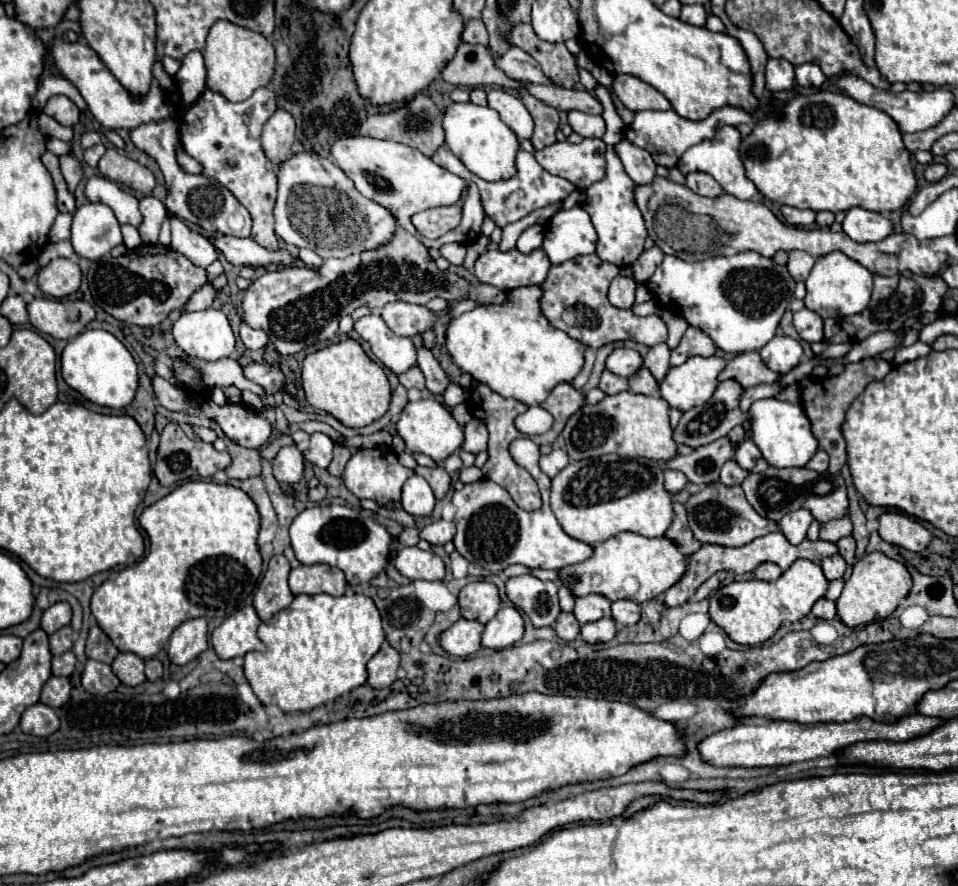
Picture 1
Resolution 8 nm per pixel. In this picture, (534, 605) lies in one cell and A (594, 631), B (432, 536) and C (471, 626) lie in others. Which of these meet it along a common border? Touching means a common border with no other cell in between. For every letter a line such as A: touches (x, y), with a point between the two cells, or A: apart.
A: apart
B: apart
C: apart

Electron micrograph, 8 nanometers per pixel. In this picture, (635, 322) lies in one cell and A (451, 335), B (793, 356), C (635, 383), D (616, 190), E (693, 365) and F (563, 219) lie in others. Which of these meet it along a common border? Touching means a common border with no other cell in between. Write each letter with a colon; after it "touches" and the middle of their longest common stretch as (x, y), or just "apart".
A: touches (552, 324)
B: apart
C: apart
D: touches (606, 261)
E: apart
F: touches (572, 258)

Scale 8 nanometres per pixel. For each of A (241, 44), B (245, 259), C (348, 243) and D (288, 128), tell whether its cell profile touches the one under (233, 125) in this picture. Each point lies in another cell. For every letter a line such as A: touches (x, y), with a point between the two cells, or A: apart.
A: touches (234, 101)
B: touches (263, 245)
C: touches (275, 202)
D: touches (260, 140)

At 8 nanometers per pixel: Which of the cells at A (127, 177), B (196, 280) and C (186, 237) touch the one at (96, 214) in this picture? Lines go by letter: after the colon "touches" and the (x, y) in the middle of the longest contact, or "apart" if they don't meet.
A: apart
B: touches (100, 258)
C: apart

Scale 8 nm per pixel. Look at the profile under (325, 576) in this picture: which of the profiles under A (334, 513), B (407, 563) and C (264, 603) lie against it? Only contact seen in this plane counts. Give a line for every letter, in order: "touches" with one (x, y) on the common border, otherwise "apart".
A: touches (331, 566)
B: apart
C: touches (288, 583)

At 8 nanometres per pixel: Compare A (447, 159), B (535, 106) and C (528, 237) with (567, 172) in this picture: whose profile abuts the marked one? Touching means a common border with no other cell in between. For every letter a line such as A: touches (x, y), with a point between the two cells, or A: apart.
A: touches (551, 173)
B: touches (544, 147)
C: apart

